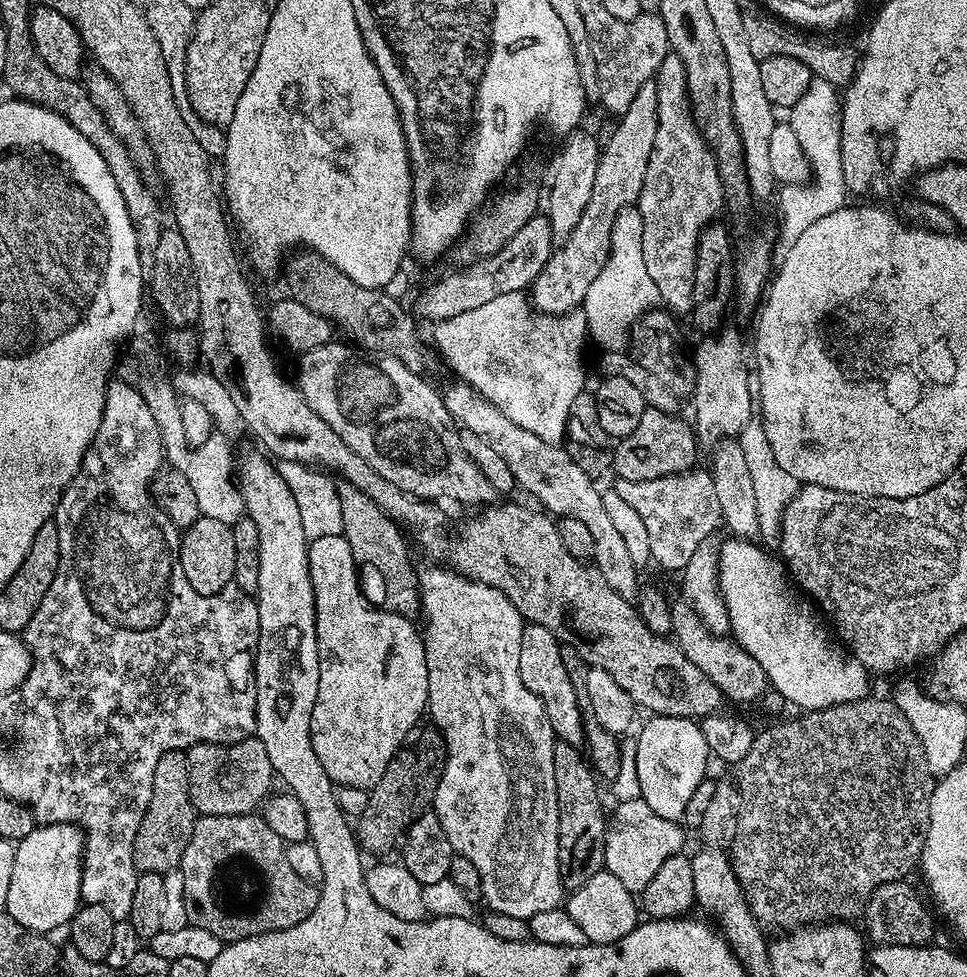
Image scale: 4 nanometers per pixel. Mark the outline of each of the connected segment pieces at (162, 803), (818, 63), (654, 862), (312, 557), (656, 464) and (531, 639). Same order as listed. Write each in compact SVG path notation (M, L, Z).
M187 751L162 754L162 758L158 758L158 766L154 766L150 806L146 806L146 814L134 838L134 862L137 873L177 871L182 862L182 854L186 854L186 842L190 842L197 815L190 802Z
M748 12L745 13L743 18L743 30L746 34L747 44L756 58L762 61L784 54L805 63L806 66L809 66L813 76L823 78L837 88L845 87L851 83L852 77L859 67L860 56L857 51L855 53L850 47L840 44L822 44L808 40L796 33L799 31L782 20L768 14L763 15Z
M642 799L622 801L615 807L616 809L613 812L611 809L610 815L607 817L608 833L604 843L604 868L610 874L614 874L618 881L622 882L622 886L626 886L626 890L638 894L644 889L646 882L650 882L650 878L654 878L654 873L662 866L662 862L666 862L666 858L681 855L683 848L680 847L684 844L686 832L677 821L654 814L654 810L650 810L650 806L646 806L646 802Z
M341 534L327 536L311 541L308 546L308 565L310 566L310 582L314 586L314 610L316 611L316 641L318 642L318 698L314 702L314 714L310 714L310 738L314 742L314 754L318 754L318 762L322 762L322 770L332 779L333 785L340 788L358 787L371 790L382 782L382 774L386 774L386 766L390 766L390 758L402 747L412 727L421 723L420 715L425 715L428 707L428 671L426 670L426 650L424 637L411 619L398 613L385 610L380 606L368 603L360 589L360 577L356 574L356 560L348 545L348 539Z
M645 407L637 428L615 445L612 458L615 475L622 480L642 482L689 471L697 463L698 441L693 425L680 419L679 415L662 414L662 410Z
M525 623L522 630L522 651L518 658L518 671L522 673L522 682L539 698L546 710L546 718L550 718L550 726L554 730L557 741L565 744L584 744L584 721L578 706L578 694L574 694L574 682L570 682L570 674L562 662L561 642L546 626Z

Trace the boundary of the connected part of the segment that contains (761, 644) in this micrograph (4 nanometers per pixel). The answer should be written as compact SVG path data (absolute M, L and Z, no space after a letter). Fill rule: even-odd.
M728 538L728 541L725 539L721 543L718 553L716 575L720 598L726 616L728 612L728 624L732 627L731 635L736 643L757 660L762 670L766 670L769 685L776 688L778 694L788 700L789 705L797 704L800 707L797 709L829 708L842 702L865 699L870 692L868 669L855 656L842 650L833 633L826 627L821 613L794 587L783 563L779 559L771 560L758 545L743 538Z

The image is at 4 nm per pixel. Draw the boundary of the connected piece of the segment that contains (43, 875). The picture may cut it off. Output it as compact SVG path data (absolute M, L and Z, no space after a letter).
M74 824L39 825L16 844L13 876L10 878L7 906L4 909L16 922L26 929L52 933L62 926L67 927L81 905L81 870L84 860L83 832Z

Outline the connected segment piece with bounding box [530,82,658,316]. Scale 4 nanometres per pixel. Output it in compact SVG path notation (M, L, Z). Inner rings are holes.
M649 82L634 94L630 110L619 117L616 129L603 141L598 158L598 175L594 178L594 190L590 193L590 202L578 218L578 226L553 251L546 262L542 274L532 283L530 300L539 312L560 316L563 312L575 312L583 305L586 290L590 282L598 276L598 270L608 260L610 238L614 218L623 208L635 205L646 178L646 166L650 162L650 150L654 148L654 130L656 129L656 110L658 96L655 83Z

